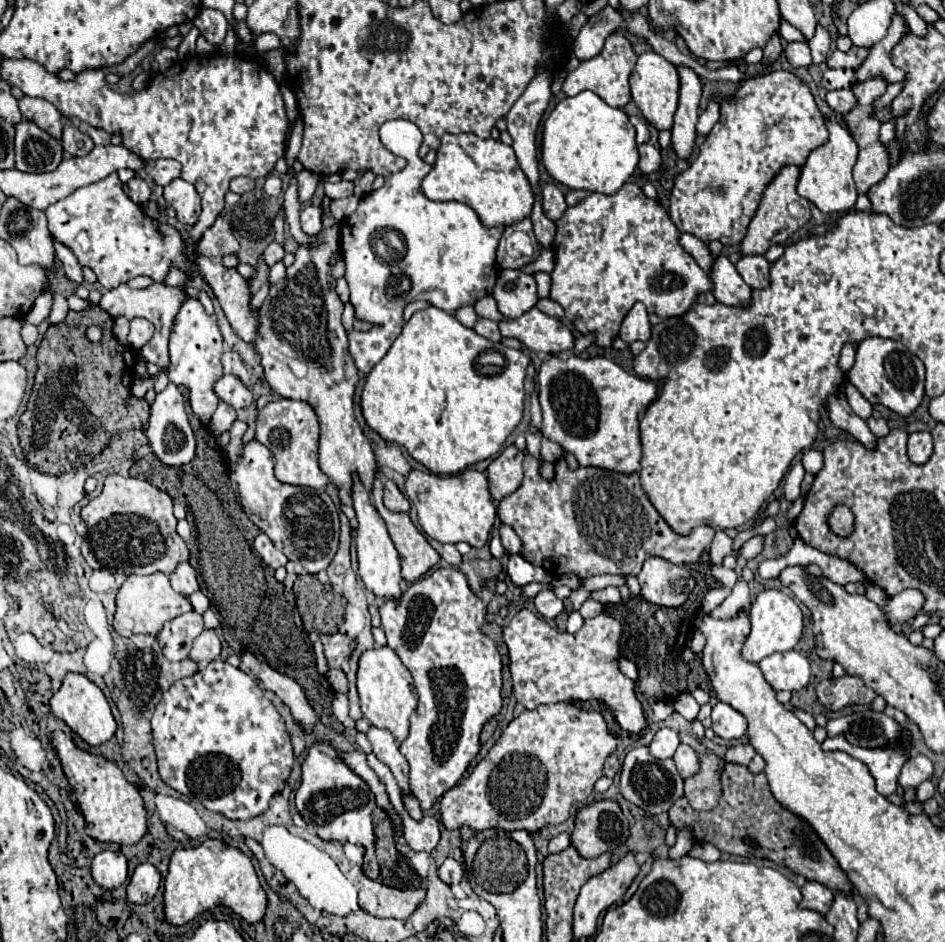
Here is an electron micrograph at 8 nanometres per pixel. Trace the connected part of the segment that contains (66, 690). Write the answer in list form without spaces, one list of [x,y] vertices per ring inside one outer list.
[[[69,672],[61,684],[61,688],[51,698],[51,712],[57,720],[63,720],[79,738],[83,738],[89,746],[105,744],[113,738],[117,724],[111,714],[111,706],[105,694],[83,674]]]

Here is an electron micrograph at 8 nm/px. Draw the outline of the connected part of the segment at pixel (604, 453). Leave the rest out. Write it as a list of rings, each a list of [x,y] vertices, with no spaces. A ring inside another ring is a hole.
[[[551,356],[537,372],[539,402],[543,410],[541,434],[557,442],[565,452],[575,454],[581,466],[597,466],[623,474],[639,470],[641,440],[639,412],[657,396],[657,384],[625,372],[613,360]]]

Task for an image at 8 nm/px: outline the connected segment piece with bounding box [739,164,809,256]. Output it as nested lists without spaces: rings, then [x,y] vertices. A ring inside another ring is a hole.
[[[787,164],[785,168],[781,168],[781,172],[777,172],[777,176],[767,184],[761,200],[759,200],[759,208],[753,216],[753,220],[749,222],[749,228],[747,228],[747,236],[741,240],[739,244],[739,250],[741,254],[745,256],[757,256],[757,254],[765,254],[769,250],[769,246],[773,244],[781,244],[785,242],[793,232],[797,232],[807,220],[809,220],[809,202],[805,198],[801,198],[797,192],[795,192],[795,186],[797,186],[797,180],[799,180],[799,166],[795,164]],[[789,202],[799,202],[807,212],[805,216],[801,218],[793,218],[787,210]]]

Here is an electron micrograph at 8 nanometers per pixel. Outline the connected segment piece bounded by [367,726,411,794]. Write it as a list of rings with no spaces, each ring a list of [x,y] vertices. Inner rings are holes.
[[[369,726],[369,730],[367,730],[367,740],[369,740],[371,746],[373,746],[373,754],[391,768],[391,772],[393,772],[399,788],[401,788],[405,794],[409,794],[409,792],[411,792],[411,790],[409,790],[409,782],[407,782],[409,766],[407,766],[407,760],[403,758],[403,754],[399,752],[399,746],[397,746],[393,734],[391,734],[389,730]]]

